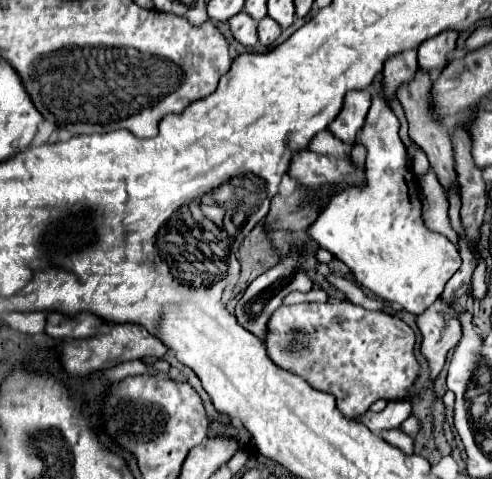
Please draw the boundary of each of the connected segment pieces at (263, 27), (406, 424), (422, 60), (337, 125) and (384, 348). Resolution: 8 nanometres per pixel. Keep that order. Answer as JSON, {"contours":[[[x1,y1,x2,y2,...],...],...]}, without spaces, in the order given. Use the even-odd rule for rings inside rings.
{"contours":[[[265,16,265,18,259,22,257,32,259,32,259,42,261,42,263,46,271,46,271,44,279,38,281,28,279,28,279,24,277,24,273,18]],[[409,416,407,420,401,422,401,430,403,430,405,434,409,434,409,436,415,436,415,434,421,430,421,420,415,418,415,416]],[[447,30,437,34,437,38,431,38,419,46,419,68,423,72,433,72,433,70,443,70,449,62,449,54,455,50,457,42,457,32]],[[359,90,359,92,351,92,345,96,343,108,339,112,339,116,331,122,329,130,343,140,345,144,353,146,357,140,357,132,363,126,363,120,367,116,367,110,371,106,371,94,367,90]],[[325,302,325,304,295,304,279,306,267,322,265,346,269,358,303,380,307,380,315,390,329,392,337,398,337,408,349,420,361,416,369,410,375,400,405,400,413,382,419,376,419,362,415,358,417,334,397,316,385,312,371,312,351,302]]]}

